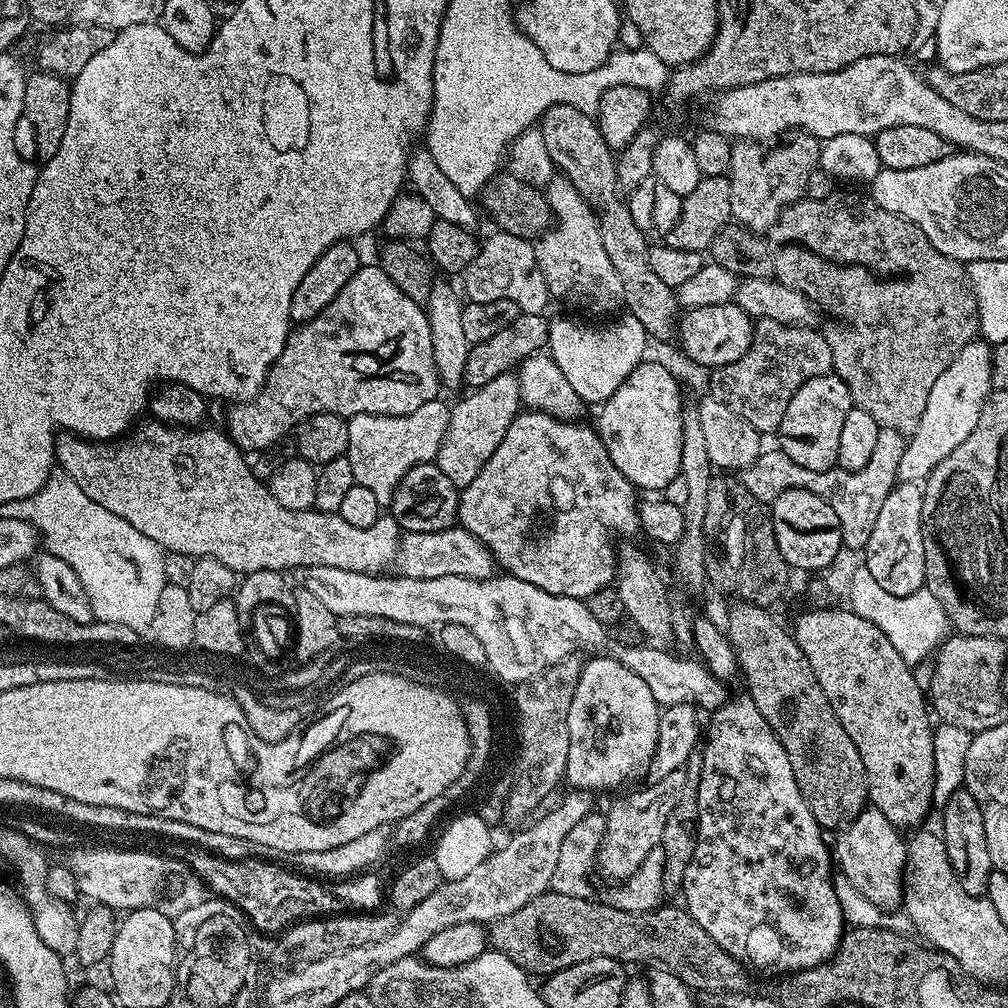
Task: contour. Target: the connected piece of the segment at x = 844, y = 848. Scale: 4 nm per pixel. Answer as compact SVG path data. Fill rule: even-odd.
M871 806L851 817L840 834L836 844L834 840L834 860L839 875L845 876L862 898L877 904L882 910L899 909L904 898L904 874L908 862L905 837L893 827L882 810Z

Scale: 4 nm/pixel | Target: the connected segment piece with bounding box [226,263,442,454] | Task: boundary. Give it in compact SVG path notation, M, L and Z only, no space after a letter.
M365 263L342 286L338 298L310 322L299 325L289 335L282 354L272 365L270 379L253 400L242 400L231 405L226 431L237 446L252 454L279 445L284 435L291 433L307 416L329 412L345 418L358 414L401 416L426 406L437 399L442 385L436 372L434 350L430 338L428 313L415 304L392 279L375 263Z

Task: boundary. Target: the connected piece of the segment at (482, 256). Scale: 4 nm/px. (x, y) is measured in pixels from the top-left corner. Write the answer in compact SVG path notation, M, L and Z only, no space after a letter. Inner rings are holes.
M499 230L493 233L488 241L480 244L480 252L474 258L474 262L470 262L470 266L466 266L463 270L463 295L471 302L509 300L526 314L543 313L544 307L550 304L550 297L546 278L538 266L535 243Z

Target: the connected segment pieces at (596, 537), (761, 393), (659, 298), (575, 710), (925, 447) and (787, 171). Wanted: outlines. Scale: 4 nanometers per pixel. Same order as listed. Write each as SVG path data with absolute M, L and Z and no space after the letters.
M531 410L521 411L519 416L514 418L514 422L506 430L504 441L490 454L490 462L482 466L482 474L470 482L460 492L460 505L456 511L459 527L466 529L474 538L478 538L483 544L491 550L493 561L500 564L505 573L522 582L530 582L542 590L546 590L555 596L569 596L575 600L587 601L590 594L598 590L609 587L613 583L616 574L617 553L612 552L612 536L608 533L608 528L604 524L612 524L616 532L632 532L638 528L638 495L637 489L628 479L610 462L610 454L606 446L600 441L600 433L595 427L579 428L579 423L569 422L566 420L557 420L555 416L548 416L544 412L533 412Z
M757 320L752 330L752 341L746 350L746 354L742 354L742 358L738 358L738 362L730 362L726 366L718 366L711 369L708 380L707 391L715 400L722 402L722 406L730 406L730 410L734 410L734 414L738 414L738 418L746 418L746 422L750 422L750 426L754 426L754 430L758 430L761 434L779 433L780 423L782 422L782 414L786 414L786 406L790 406L790 398L794 398L794 394L798 394L798 390L806 382L810 382L810 378L818 378L819 376L829 375L833 371L832 358L830 354L830 346L828 345L827 335L818 333L812 329L812 326L801 326L799 324L783 324L777 320Z
M555 104L545 110L538 121L542 134L542 142L546 142L546 150L550 154L553 165L560 168L585 200L598 205L600 232L610 260L614 262L614 270L618 270L618 278L622 278L624 303L627 311L638 318L645 327L647 335L653 341L673 339L674 329L678 324L678 305L676 293L666 282L661 282L650 267L649 237L644 235L638 226L634 226L634 218L630 214L627 203L623 199L612 200L618 196L616 183L617 157L613 149L608 147L604 135L600 133L600 125L589 113L578 110L569 104Z
M596 656L580 670L578 686L570 702L568 715L568 733L570 750L568 751L567 783L573 789L595 790L594 788L616 788L627 780L636 780L652 768L659 744L659 718L662 708L657 704L649 686L646 686L638 674L634 674L619 659L608 656Z
M977 338L966 344L950 362L950 366L942 372L941 377L934 382L934 387L927 399L926 410L919 420L919 426L916 428L911 438L906 443L906 448L900 460L897 479L902 482L923 481L922 478L930 476L937 465L953 453L970 436L970 431L978 424L978 417L984 401L988 399L992 392L992 353L993 347L983 339Z
M807 134L793 135L768 147L756 142L733 143L730 169L732 220L757 234L767 234L772 227L773 231L779 225L784 210L791 208L797 200L805 199L810 174L820 163L821 147L821 141Z

